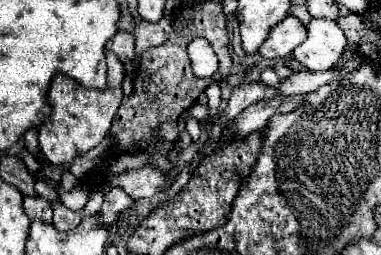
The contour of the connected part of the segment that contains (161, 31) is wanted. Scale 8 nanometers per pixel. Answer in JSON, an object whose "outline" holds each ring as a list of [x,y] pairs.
{"outline":[[[162,17],[160,21],[156,23],[150,23],[150,21],[136,21],[134,23],[134,35],[136,35],[136,59],[134,59],[134,65],[138,63],[140,55],[150,49],[150,47],[156,47],[160,43],[164,43],[168,39],[168,33],[170,33],[170,17]]]}

